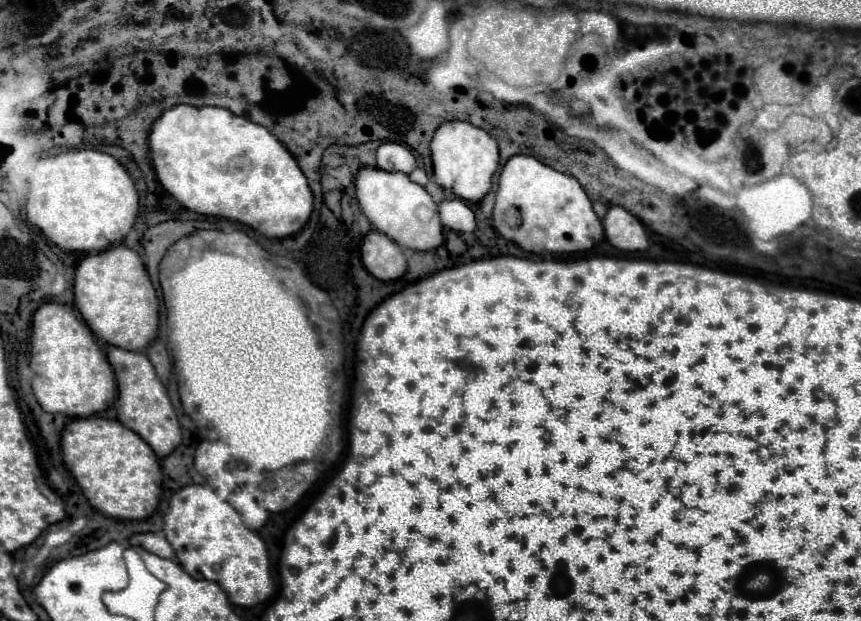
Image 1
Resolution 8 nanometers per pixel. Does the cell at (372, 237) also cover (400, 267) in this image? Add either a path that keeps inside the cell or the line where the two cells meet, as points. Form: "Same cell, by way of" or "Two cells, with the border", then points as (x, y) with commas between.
Same cell, by way of (389, 251)

